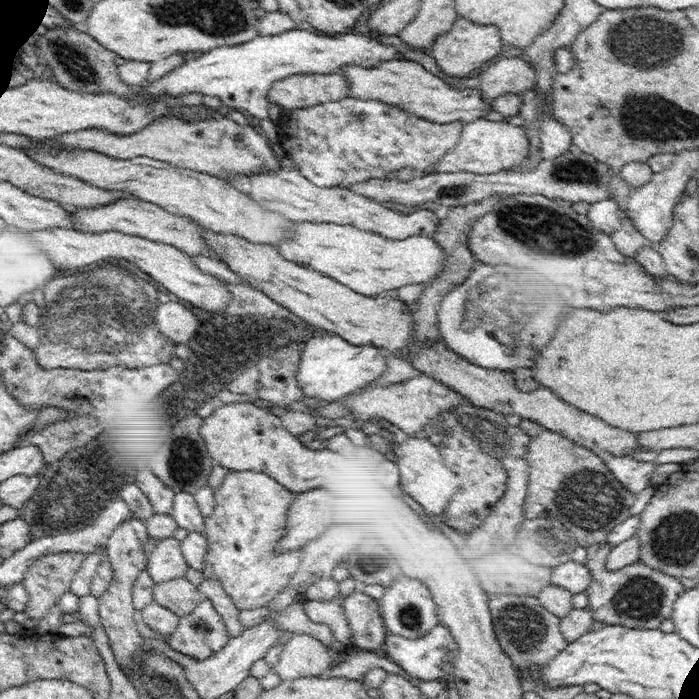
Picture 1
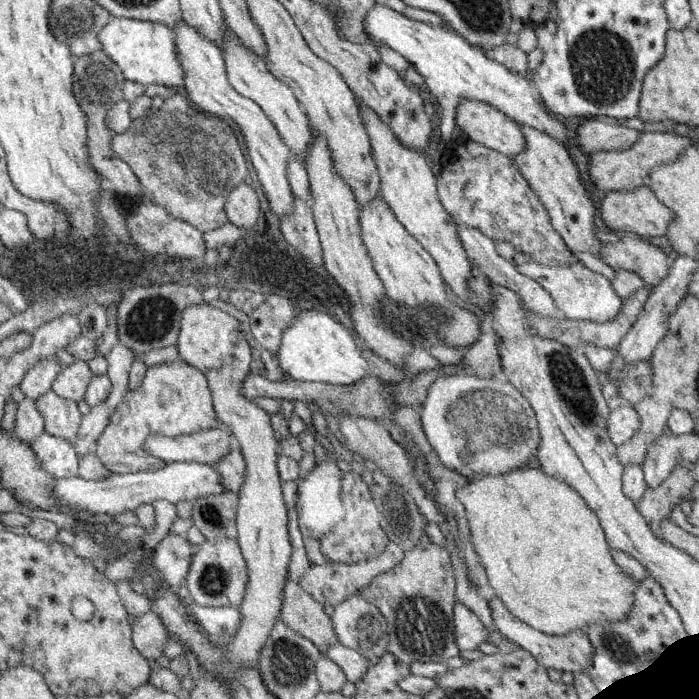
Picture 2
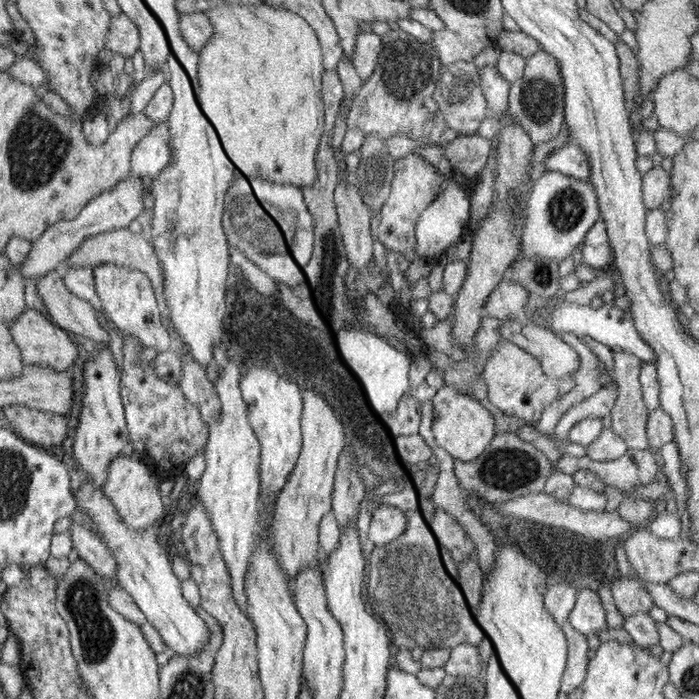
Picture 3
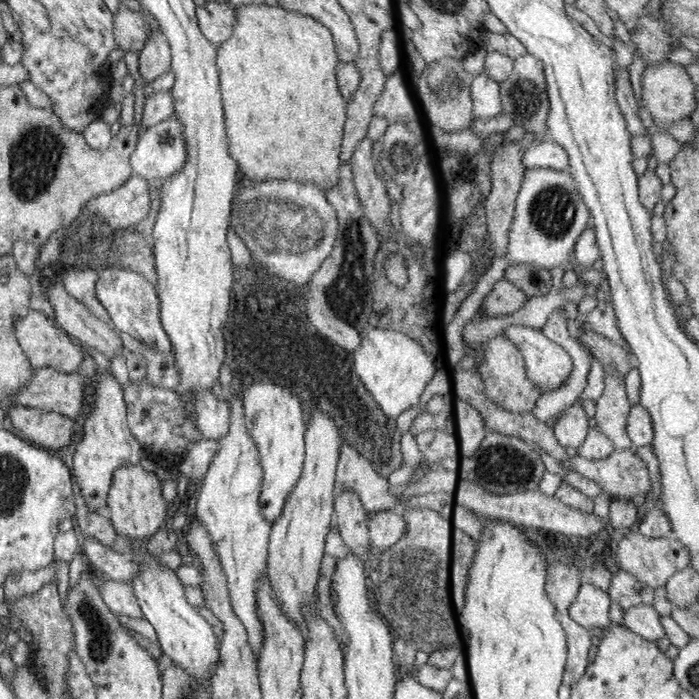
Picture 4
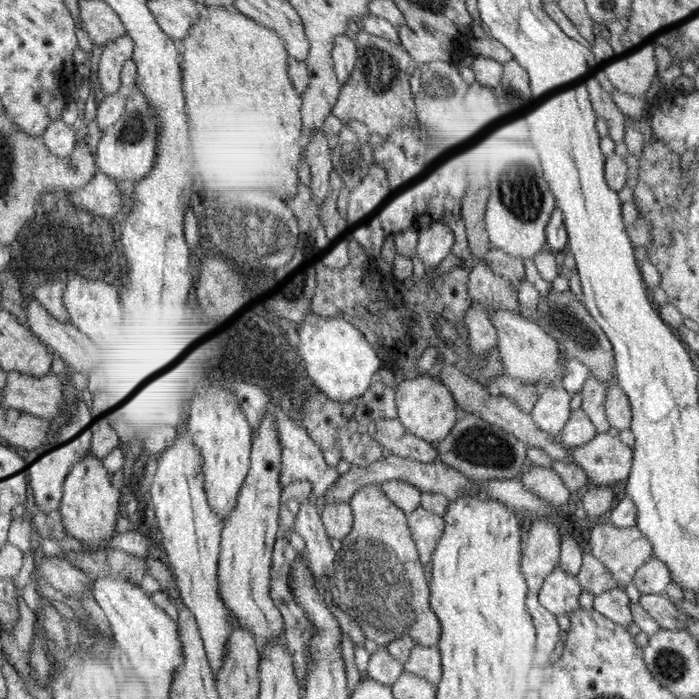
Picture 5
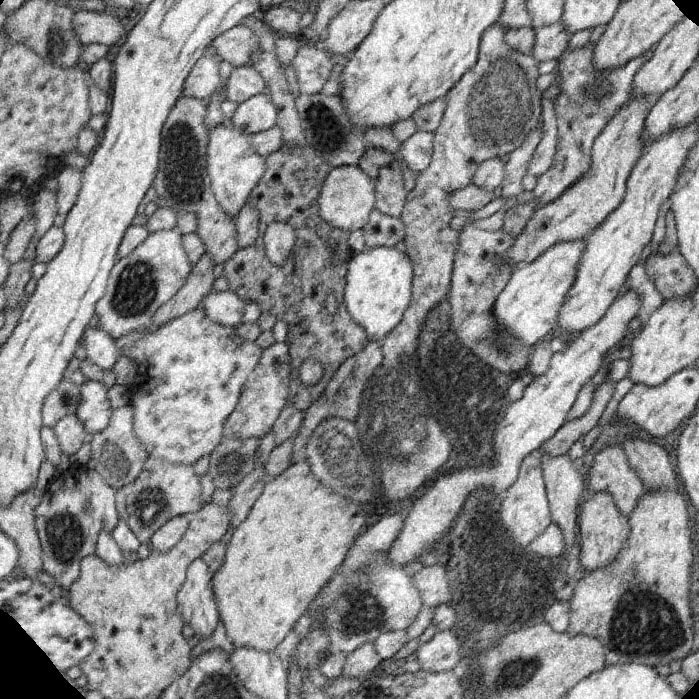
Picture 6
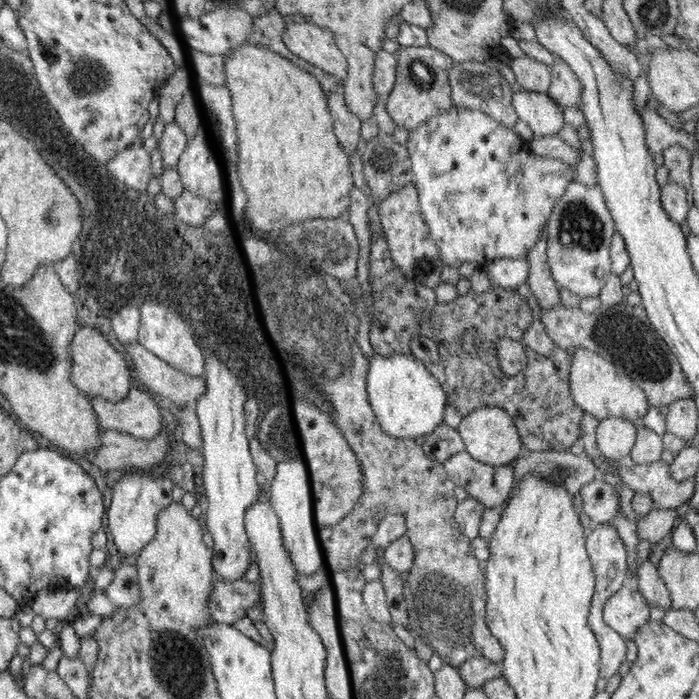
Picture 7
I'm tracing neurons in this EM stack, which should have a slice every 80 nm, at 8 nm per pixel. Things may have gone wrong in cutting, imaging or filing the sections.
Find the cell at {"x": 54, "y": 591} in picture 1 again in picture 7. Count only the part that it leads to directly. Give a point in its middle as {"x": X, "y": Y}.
{"x": 688, "y": 577}

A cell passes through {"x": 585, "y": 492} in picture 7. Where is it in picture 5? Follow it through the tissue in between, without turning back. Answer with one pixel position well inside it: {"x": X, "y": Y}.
{"x": 541, "y": 482}

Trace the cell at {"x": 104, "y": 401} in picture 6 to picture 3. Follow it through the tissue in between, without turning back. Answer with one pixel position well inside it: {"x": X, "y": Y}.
{"x": 495, "y": 90}

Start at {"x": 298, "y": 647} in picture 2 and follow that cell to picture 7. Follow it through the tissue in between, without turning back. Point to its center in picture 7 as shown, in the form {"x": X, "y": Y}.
{"x": 565, "y": 88}

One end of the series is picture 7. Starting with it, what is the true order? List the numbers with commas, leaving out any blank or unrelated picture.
7, 6, 5, 4, 3, 2, 1

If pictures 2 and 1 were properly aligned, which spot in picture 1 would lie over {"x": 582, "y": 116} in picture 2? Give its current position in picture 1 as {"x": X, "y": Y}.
{"x": 359, "y": 20}

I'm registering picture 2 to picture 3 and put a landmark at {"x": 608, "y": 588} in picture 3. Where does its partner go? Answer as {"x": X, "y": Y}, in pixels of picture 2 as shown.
{"x": 6, "y": 261}

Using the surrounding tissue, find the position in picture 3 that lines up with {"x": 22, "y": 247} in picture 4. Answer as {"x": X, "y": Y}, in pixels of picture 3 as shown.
{"x": 22, "y": 246}

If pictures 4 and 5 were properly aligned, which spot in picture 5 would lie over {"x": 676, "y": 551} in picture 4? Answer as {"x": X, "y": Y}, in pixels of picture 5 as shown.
{"x": 648, "y": 537}

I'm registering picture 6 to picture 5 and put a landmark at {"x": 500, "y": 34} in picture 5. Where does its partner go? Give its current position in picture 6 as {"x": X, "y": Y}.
{"x": 36, "y": 453}

